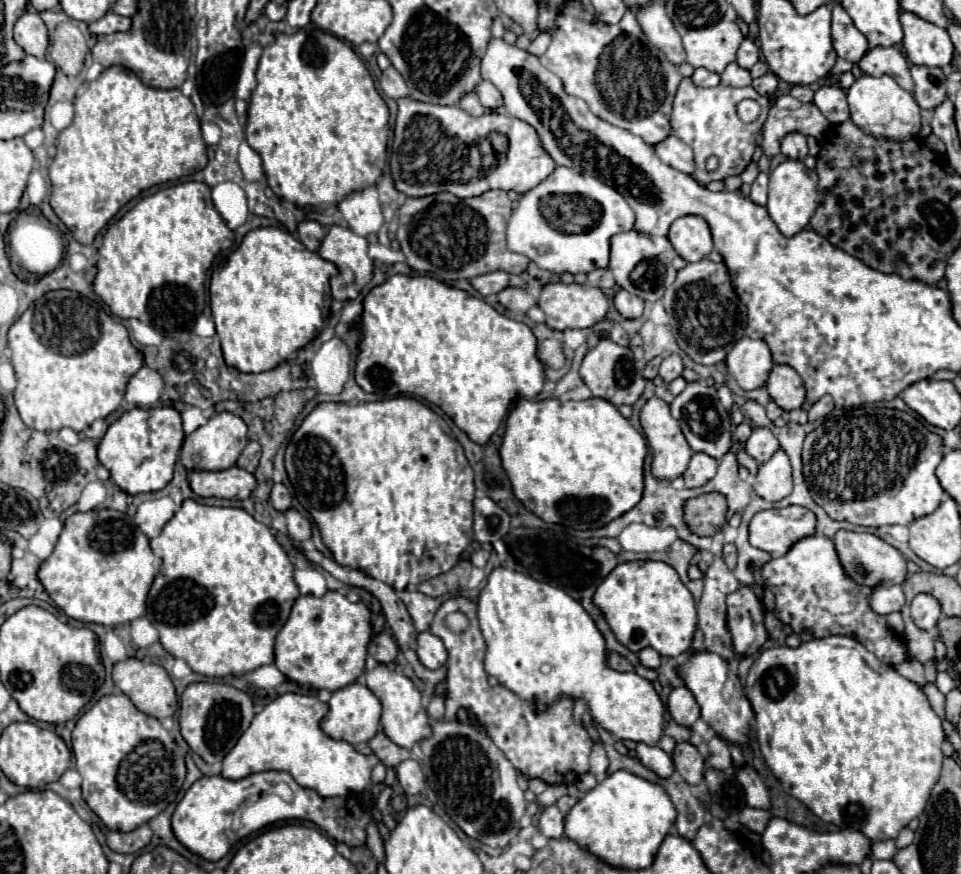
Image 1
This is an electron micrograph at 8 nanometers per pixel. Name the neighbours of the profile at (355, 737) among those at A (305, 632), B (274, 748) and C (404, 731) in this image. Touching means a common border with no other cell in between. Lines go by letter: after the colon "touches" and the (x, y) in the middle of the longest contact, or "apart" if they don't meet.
A: touches (346, 685)
B: touches (329, 735)
C: touches (378, 701)

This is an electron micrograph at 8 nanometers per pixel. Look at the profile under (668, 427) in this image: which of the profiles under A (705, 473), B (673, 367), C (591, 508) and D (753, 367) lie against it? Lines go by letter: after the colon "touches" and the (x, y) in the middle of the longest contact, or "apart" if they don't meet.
A: touches (688, 465)
B: apart
C: touches (646, 441)
D: apart

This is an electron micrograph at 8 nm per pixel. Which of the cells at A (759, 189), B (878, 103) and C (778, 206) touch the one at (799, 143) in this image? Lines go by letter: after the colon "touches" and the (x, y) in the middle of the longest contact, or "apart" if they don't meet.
A: apart
B: apart
C: touches (795, 159)

